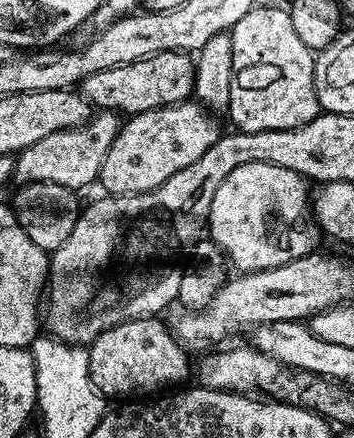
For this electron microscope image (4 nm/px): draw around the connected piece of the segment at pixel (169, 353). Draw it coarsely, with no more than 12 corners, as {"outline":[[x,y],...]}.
{"outline":[[160,319],[115,326],[88,347],[106,399],[157,392],[189,374]]}

